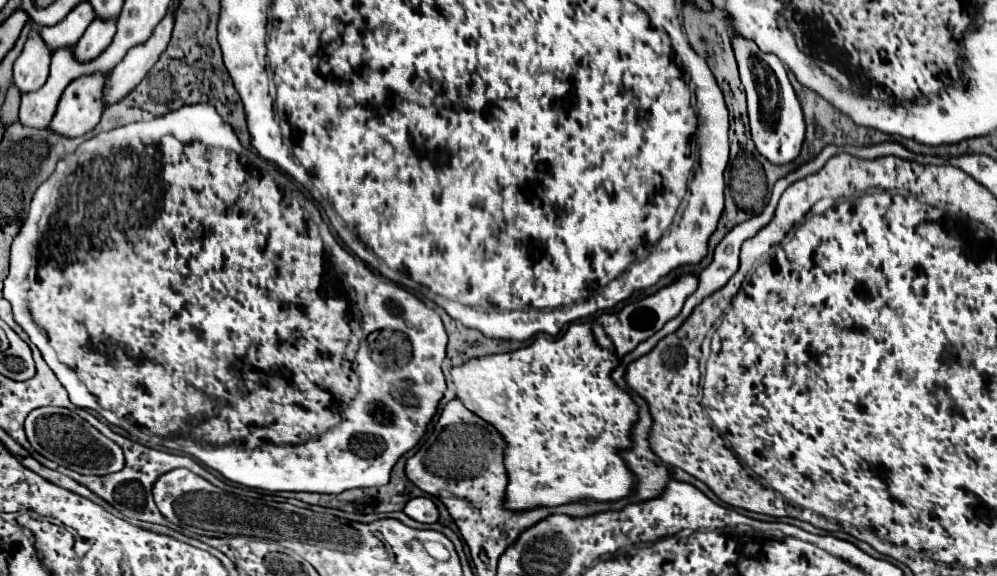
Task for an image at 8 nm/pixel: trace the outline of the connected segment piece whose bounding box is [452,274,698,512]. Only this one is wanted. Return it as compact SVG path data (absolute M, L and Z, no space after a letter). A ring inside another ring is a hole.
M682 276L678 282L658 290L654 296L630 302L618 312L602 314L600 326L612 340L610 350L596 344L592 324L586 322L572 324L560 338L538 334L532 344L520 350L472 358L462 366L456 366L452 376L452 382L456 386L456 398L460 398L472 414L492 424L506 442L506 510L526 512L540 506L556 508L570 502L618 502L634 494L638 480L622 460L620 452L632 448L632 428L638 422L638 406L628 392L614 384L610 374L628 352L632 352L640 342L656 334L668 320L672 320L682 310L684 300L696 290L696 286L696 276Z

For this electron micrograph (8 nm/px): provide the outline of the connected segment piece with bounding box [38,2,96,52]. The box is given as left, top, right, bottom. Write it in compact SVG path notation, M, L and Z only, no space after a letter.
M84 2L78 4L60 24L54 24L52 28L40 28L38 34L42 40L46 40L44 44L50 48L50 52L58 48L74 48L94 18L94 8L90 2Z

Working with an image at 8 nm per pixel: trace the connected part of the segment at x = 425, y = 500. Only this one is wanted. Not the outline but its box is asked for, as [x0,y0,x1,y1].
[402,496,438,524]

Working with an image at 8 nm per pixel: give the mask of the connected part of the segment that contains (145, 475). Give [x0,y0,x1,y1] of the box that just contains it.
[76,428,234,524]

